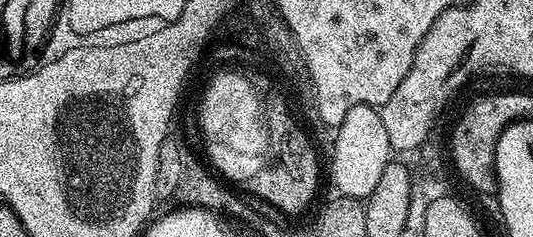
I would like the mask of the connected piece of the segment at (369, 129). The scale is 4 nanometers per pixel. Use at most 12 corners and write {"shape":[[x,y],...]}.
{"shape":[[357,105],[336,126],[334,185],[365,199],[392,160],[382,114]]}

